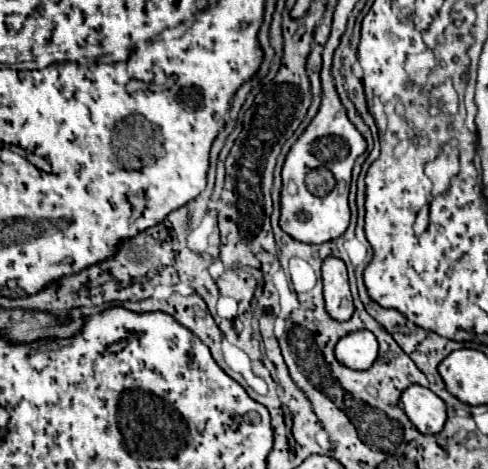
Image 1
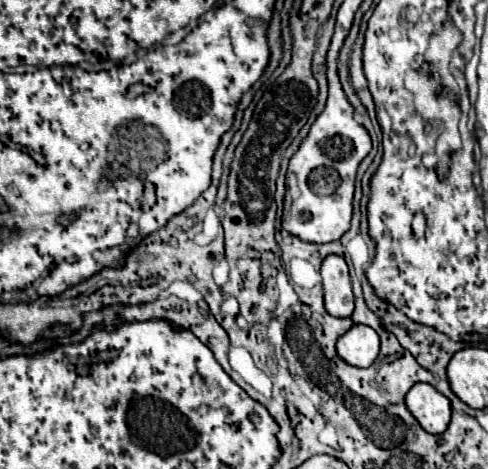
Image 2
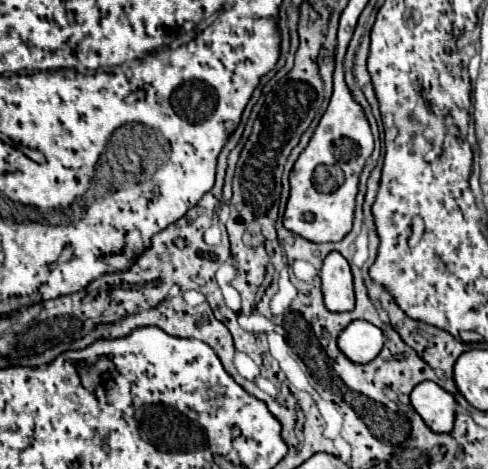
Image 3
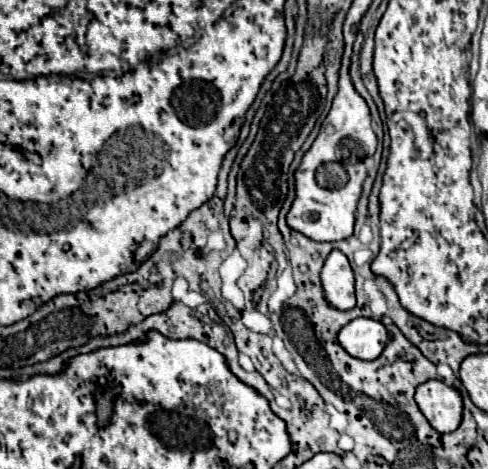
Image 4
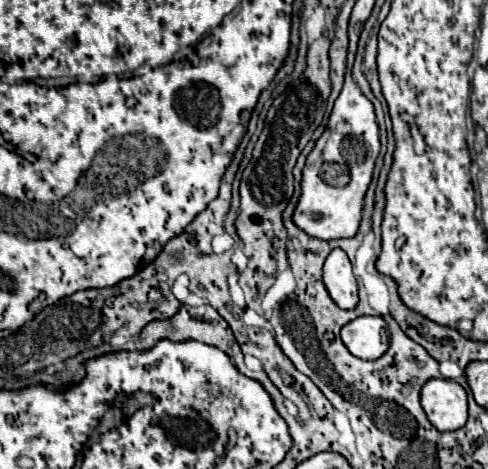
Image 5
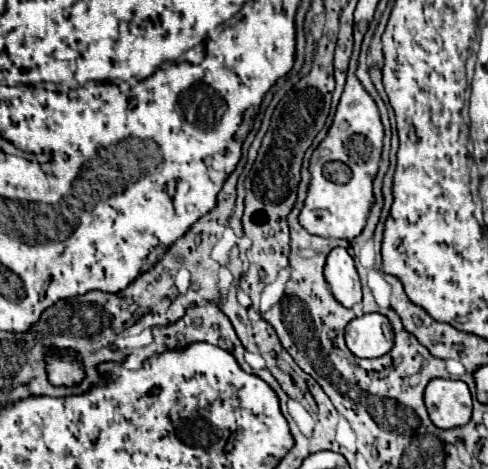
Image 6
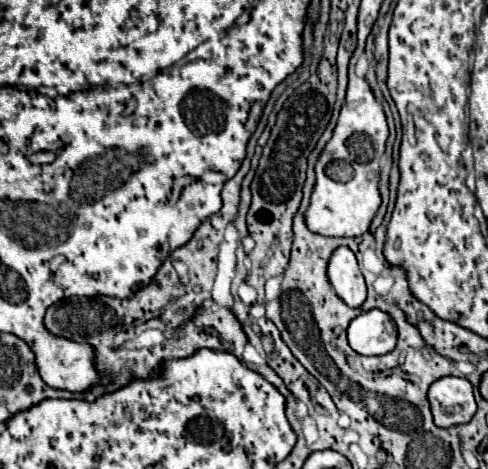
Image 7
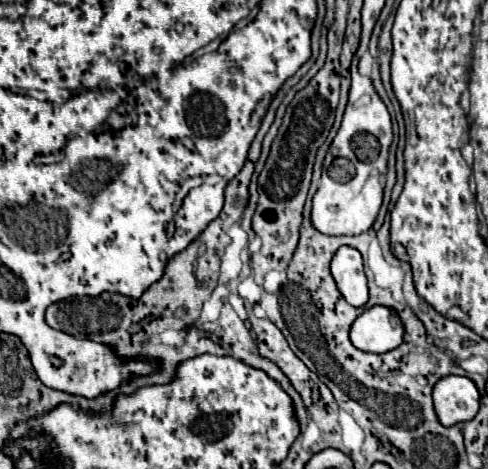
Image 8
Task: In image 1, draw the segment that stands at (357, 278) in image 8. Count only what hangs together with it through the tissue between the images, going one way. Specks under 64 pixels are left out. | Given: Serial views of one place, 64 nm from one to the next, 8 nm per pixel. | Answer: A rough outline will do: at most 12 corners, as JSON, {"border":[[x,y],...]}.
{"border":[[334,256],[322,264],[326,312],[350,320],[354,304],[346,264]]}

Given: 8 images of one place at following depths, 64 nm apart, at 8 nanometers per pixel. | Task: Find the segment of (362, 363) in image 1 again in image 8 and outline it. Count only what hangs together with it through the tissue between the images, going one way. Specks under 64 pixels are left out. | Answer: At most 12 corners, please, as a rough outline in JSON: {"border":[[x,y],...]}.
{"border":[[364,310],[350,326],[354,348],[394,350],[404,330],[396,312]]}

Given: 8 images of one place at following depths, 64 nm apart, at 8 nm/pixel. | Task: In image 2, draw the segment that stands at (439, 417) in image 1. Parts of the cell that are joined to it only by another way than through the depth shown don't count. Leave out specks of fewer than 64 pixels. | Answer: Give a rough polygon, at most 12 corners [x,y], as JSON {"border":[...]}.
{"border":[[414,384],[406,408],[430,434],[450,424],[450,400]]}

